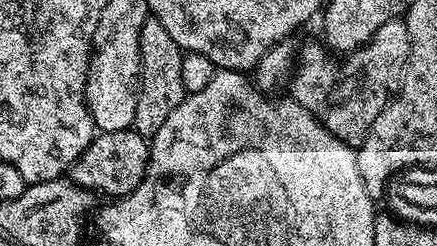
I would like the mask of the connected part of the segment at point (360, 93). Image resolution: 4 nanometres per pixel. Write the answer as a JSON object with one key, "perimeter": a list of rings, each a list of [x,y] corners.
{"perimeter":[[[393,19],[380,25],[380,29],[360,50],[349,52],[345,56],[346,67],[341,67],[336,60],[329,59],[334,57],[328,54],[327,48],[321,42],[318,43],[306,43],[297,52],[296,66],[288,83],[289,94],[297,103],[304,105],[308,113],[315,115],[326,126],[326,130],[332,132],[340,141],[357,145],[368,133],[372,121],[376,121],[376,117],[380,117],[380,113],[390,104],[401,84],[402,75],[406,72],[410,40],[404,37],[403,20]]]}

